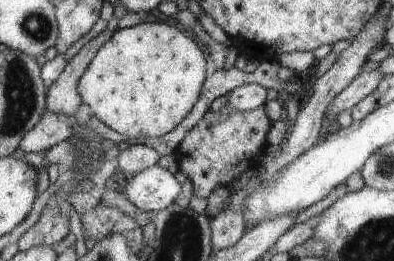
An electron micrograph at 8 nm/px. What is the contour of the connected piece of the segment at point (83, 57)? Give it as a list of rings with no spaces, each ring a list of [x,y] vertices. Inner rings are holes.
[[[107,29],[102,33],[99,32],[68,61],[65,70],[53,82],[47,92],[47,111],[63,113],[73,118],[77,109],[83,104],[78,91],[79,79],[87,70],[87,66],[95,54],[112,37],[114,32]]]

